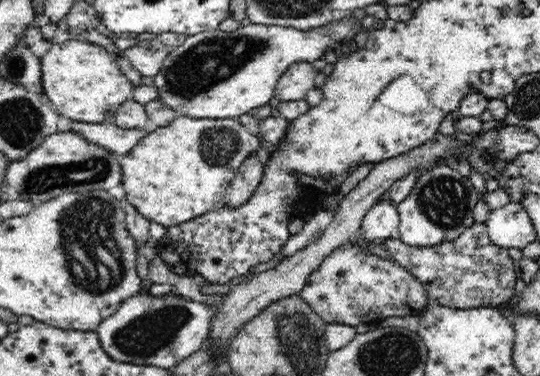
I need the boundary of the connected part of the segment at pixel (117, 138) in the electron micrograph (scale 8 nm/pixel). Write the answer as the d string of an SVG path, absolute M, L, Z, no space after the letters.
M73 122L71 131L83 135L87 141L95 143L117 156L126 155L147 134L146 129L123 129L112 122L87 124Z

